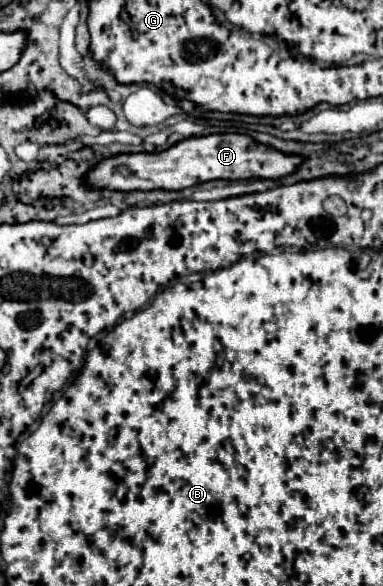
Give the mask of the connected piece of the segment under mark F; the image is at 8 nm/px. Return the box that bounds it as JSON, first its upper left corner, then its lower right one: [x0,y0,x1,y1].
[87,133,301,191]

